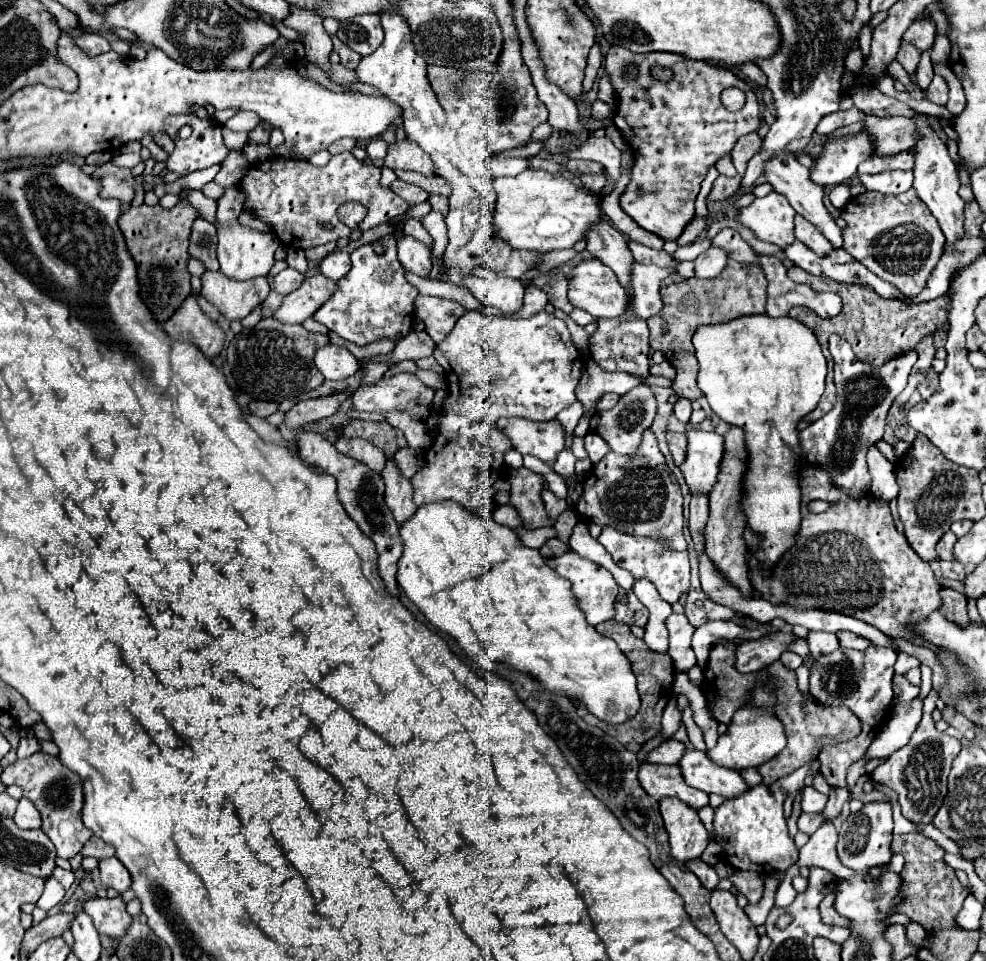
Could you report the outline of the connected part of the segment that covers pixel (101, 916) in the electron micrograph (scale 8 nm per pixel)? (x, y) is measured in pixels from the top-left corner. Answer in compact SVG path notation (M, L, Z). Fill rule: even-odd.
M120 896L114 900L90 898L84 904L84 912L88 912L92 916L94 926L100 934L110 936L114 940L120 940L132 924L132 916L126 910L126 902Z

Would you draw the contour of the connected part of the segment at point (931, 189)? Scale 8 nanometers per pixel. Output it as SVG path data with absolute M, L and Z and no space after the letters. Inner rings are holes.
M914 114L912 120L916 120L916 144L912 148L916 156L914 164L914 188L918 196L924 200L924 204L930 208L934 218L938 220L944 236L946 236L946 246L956 244L960 236L964 236L964 200L958 196L960 180L956 172L956 164L952 162L946 144L940 140L936 130L930 126L930 116L926 114Z

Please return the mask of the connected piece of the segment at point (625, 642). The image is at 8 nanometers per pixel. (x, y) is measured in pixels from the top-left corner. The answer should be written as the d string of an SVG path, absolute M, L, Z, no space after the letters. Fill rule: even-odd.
M608 620L604 624L598 624L596 630L608 638L612 638L618 648L624 652L624 656L630 660L632 664L632 672L638 680L638 694L640 694L640 700L642 700L642 706L638 710L636 716L632 716L630 720L626 720L624 724L608 724L604 720L596 720L596 716L592 716L588 712L588 708L584 708L584 704L580 704L580 700L572 700L572 704L576 706L580 718L588 720L588 724L592 726L598 726L602 728L606 734L614 736L620 744L624 744L628 750L632 752L638 752L642 748L642 744L650 738L654 738L656 734L660 734L662 730L662 712L668 704L668 700L672 698L672 682L674 682L674 662L668 654L660 654L660 652L654 652L650 650L644 640L636 638L632 632L630 632L630 626L628 624L620 624L620 622L614 622L614 620Z

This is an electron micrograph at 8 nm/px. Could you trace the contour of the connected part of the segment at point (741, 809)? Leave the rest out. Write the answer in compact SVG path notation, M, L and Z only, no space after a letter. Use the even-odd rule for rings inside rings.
M815 759L792 774L780 778L772 786L752 786L744 796L734 796L732 800L724 800L722 806L714 810L714 842L722 846L724 858L738 870L754 870L754 872L776 872L786 870L798 858L798 850L794 842L788 838L786 820L782 814L782 804L788 796L795 795L804 788L804 779L810 771L819 771L820 762Z

